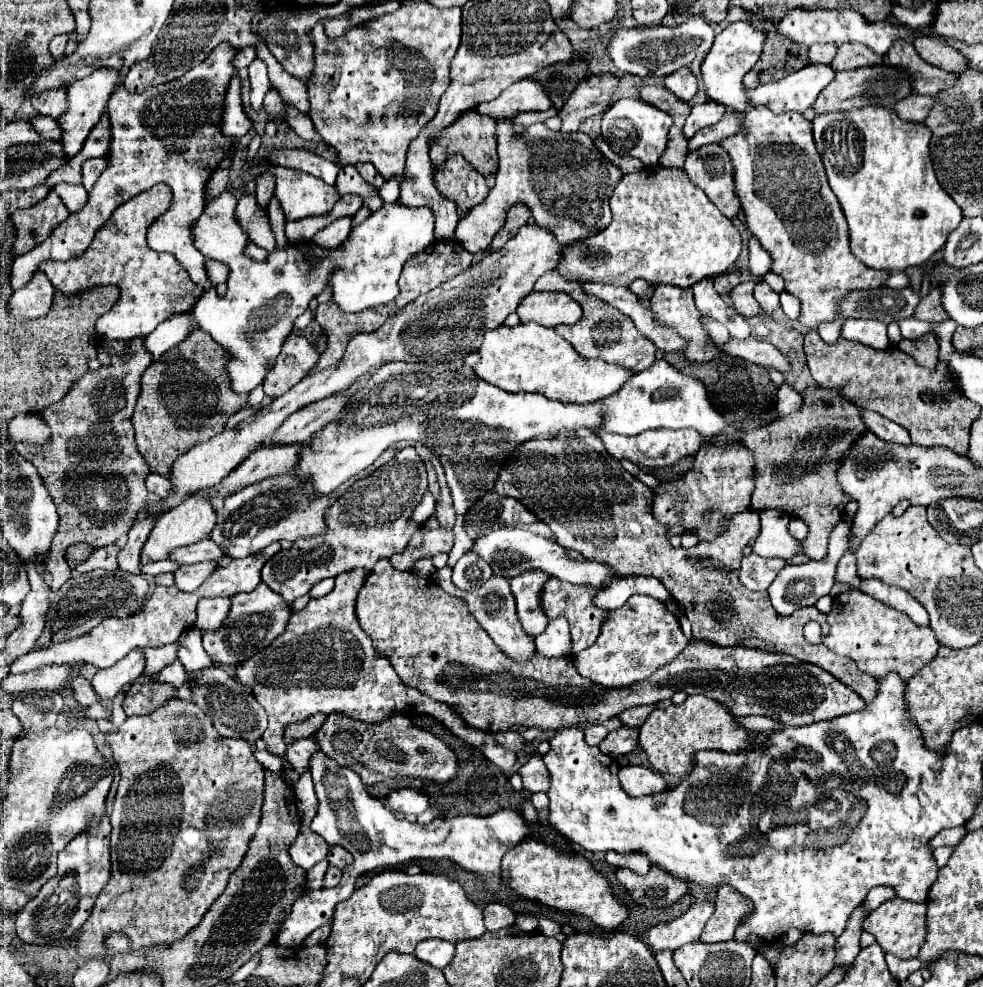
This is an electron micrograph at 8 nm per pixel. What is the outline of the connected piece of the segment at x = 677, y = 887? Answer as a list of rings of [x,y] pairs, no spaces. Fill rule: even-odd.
[[[651,867],[645,877],[635,875],[629,869],[617,869],[619,883],[627,889],[631,899],[637,905],[645,907],[667,907],[679,901],[687,893],[687,883],[671,877],[669,873],[661,871],[659,867]]]

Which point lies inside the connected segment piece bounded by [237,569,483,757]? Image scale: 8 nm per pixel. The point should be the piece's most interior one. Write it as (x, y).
(323, 663)

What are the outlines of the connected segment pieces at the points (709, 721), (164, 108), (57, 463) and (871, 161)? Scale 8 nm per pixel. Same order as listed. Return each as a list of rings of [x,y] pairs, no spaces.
[[[689,695],[681,705],[671,703],[667,709],[653,709],[647,721],[641,725],[639,745],[645,749],[655,771],[683,777],[689,773],[689,769],[693,769],[693,753],[743,753],[749,749],[765,749],[765,737],[765,733],[747,731],[743,725],[739,725],[735,715],[729,715],[729,707],[721,705],[719,701],[713,701],[705,695]]]
[[[217,45],[217,49],[213,49],[213,53],[203,63],[175,81],[147,87],[139,95],[131,95],[125,87],[119,87],[117,93],[111,95],[109,169],[103,171],[93,185],[89,201],[83,209],[71,213],[61,225],[57,225],[57,229],[53,229],[53,233],[41,245],[37,245],[37,249],[15,259],[11,271],[13,289],[21,289],[37,271],[37,265],[41,261],[67,261],[81,255],[93,241],[97,229],[111,217],[115,207],[131,199],[135,193],[151,189],[157,183],[169,185],[175,199],[167,215],[161,215],[149,227],[149,247],[155,251],[173,253],[197,285],[201,285],[205,291],[211,289],[207,273],[193,271],[193,239],[189,237],[189,229],[193,227],[193,221],[197,221],[201,211],[201,189],[207,185],[219,163],[231,159],[237,149],[237,139],[225,137],[221,133],[225,95],[235,73],[235,53],[237,49],[233,49],[233,45]]]
[[[143,337],[131,341],[131,351],[133,355],[127,357],[129,361],[111,357],[109,367],[89,371],[61,401],[39,413],[51,429],[49,445],[15,443],[17,453],[37,467],[61,517],[61,525],[45,561],[53,591],[71,577],[65,559],[69,545],[89,543],[93,547],[105,547],[125,539],[137,513],[147,503],[145,477],[149,475],[149,465],[135,445],[131,415],[141,393],[141,375],[149,367],[151,357],[143,347]]]
[[[891,107],[851,109],[849,113],[827,113],[813,119],[813,137],[817,151],[827,169],[829,185],[837,195],[849,223],[851,251],[871,269],[903,271],[911,265],[925,263],[943,247],[949,233],[963,219],[959,205],[941,189],[929,155],[931,133],[923,123],[901,121]]]

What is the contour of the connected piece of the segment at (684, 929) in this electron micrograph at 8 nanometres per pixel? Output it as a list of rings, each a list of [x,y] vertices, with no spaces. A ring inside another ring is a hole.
[[[701,901],[701,903],[691,905],[691,909],[683,917],[673,919],[669,923],[659,923],[647,929],[645,935],[649,939],[649,947],[653,947],[655,951],[661,951],[661,949],[675,951],[687,943],[697,941],[711,913],[713,913],[713,903]]]

